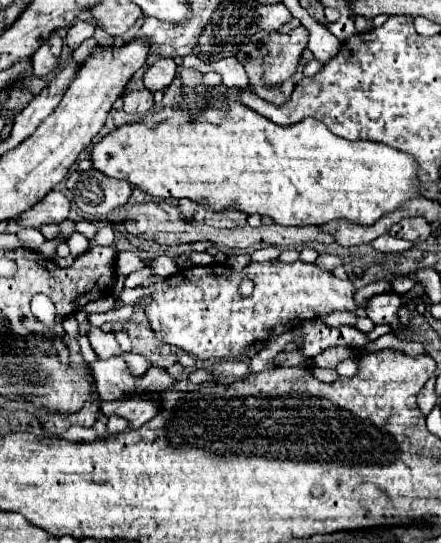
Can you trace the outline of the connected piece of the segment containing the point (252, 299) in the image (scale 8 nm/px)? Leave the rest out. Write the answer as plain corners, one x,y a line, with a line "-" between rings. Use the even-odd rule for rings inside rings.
268,261
268,263
250,263
244,271
234,271
232,267
212,263
208,267
188,267
180,269
174,275
152,283
142,289
126,289
126,295
122,295
122,303
140,303
142,297
148,297
150,303
144,305
146,317
150,321
150,327
158,341
176,345
188,353
192,353
196,359
238,359
242,349
258,343
258,341
270,341
286,331
292,331
298,323
314,317
324,317
328,313
338,311
350,311
356,313
356,303
352,299
354,295
352,281
340,281
332,273
318,269
316,263
282,263
282,261
-
248,277
254,281
254,291
244,297
240,295
238,287
242,279

